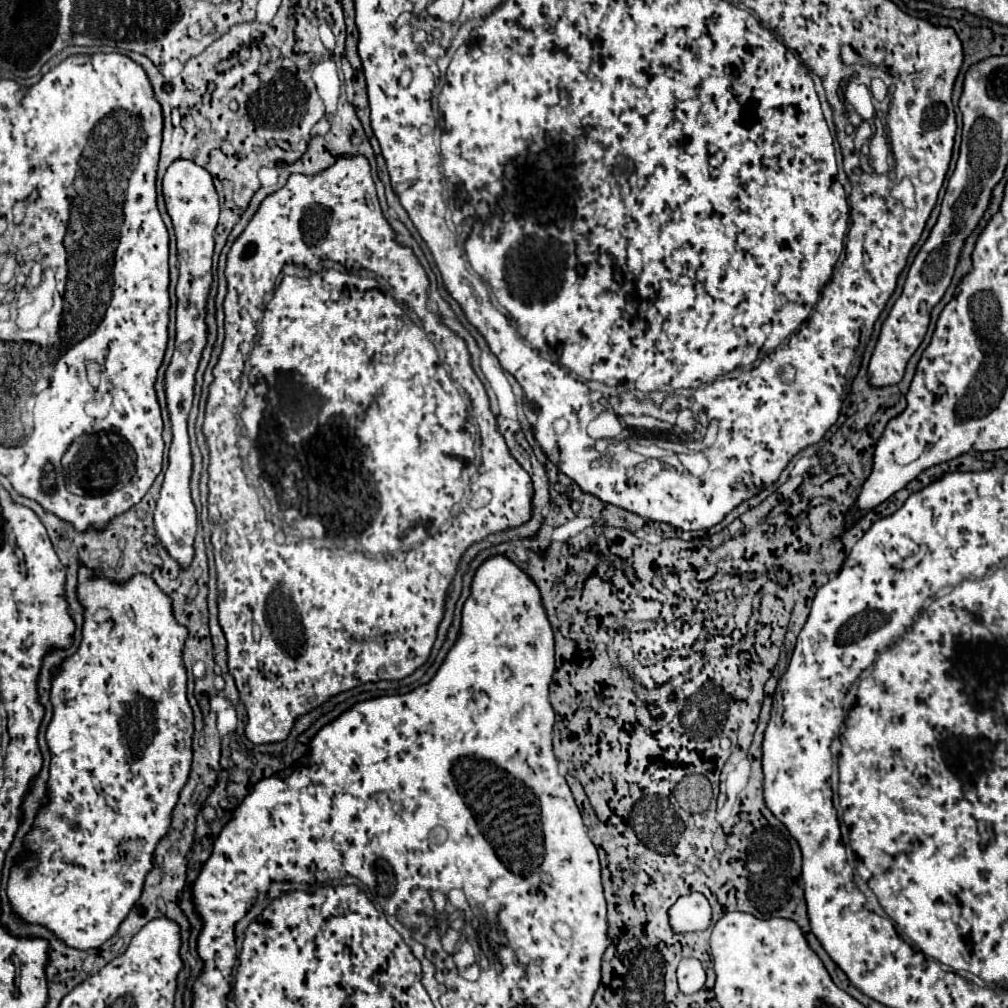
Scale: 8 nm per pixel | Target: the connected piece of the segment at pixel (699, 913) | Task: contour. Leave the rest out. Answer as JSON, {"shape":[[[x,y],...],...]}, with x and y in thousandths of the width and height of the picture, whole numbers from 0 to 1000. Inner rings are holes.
{"shape":[[[691,884],[676,888],[664,900],[664,918],[670,926],[697,924],[703,920],[703,914],[705,914],[703,894],[699,894],[699,888]]]}

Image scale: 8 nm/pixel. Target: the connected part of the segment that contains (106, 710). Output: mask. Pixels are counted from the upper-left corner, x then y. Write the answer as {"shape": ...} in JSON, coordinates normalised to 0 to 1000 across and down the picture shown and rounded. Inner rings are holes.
{"shape":[[[78,561],[76,566],[76,594],[82,600],[82,626],[80,626],[80,640],[78,644],[64,652],[63,658],[51,664],[51,699],[53,699],[53,711],[47,721],[45,733],[51,745],[51,759],[49,759],[49,775],[47,775],[47,797],[39,803],[35,809],[31,824],[23,830],[23,840],[29,848],[17,850],[17,856],[11,860],[9,878],[7,878],[7,890],[11,896],[11,904],[23,912],[25,916],[43,918],[47,920],[57,932],[61,932],[66,939],[72,941],[92,941],[100,939],[106,932],[114,928],[122,912],[128,908],[130,900],[136,896],[142,884],[144,868],[152,862],[152,844],[156,836],[166,828],[170,820],[170,809],[176,799],[178,787],[184,781],[188,767],[189,767],[189,755],[191,755],[191,741],[189,741],[189,729],[191,729],[191,705],[186,695],[186,666],[182,660],[182,642],[184,634],[188,630],[186,622],[178,620],[172,612],[170,592],[164,590],[156,578],[144,570],[134,568],[130,574],[116,578],[114,574],[106,574],[94,568],[94,564]]]}

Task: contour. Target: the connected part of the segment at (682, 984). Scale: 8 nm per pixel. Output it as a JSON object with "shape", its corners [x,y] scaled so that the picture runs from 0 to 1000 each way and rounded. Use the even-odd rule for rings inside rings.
{"shape":[[[688,949],[676,951],[676,955],[672,959],[672,973],[674,973],[674,981],[678,985],[686,987],[699,977],[700,965],[691,951],[688,951]]]}

